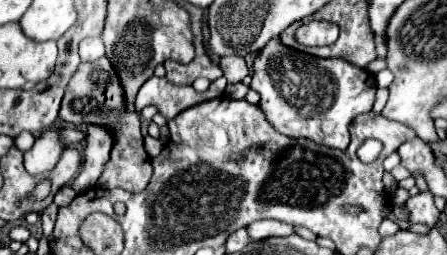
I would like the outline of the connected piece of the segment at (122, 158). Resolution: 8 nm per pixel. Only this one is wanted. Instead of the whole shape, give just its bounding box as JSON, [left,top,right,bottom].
[59,56,153,192]

